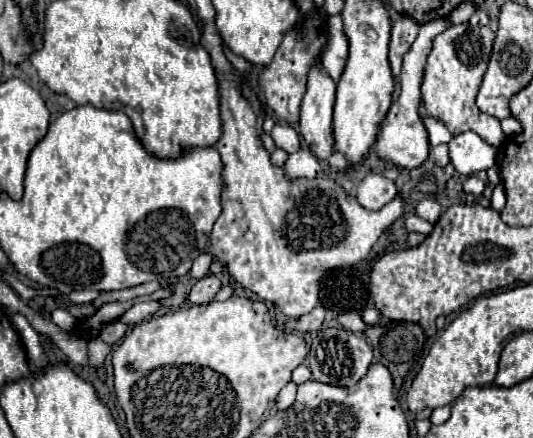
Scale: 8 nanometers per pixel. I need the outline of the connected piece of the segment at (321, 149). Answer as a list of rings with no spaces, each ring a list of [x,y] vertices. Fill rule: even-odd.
[[[320,63],[308,71],[306,93],[300,109],[300,135],[318,159],[328,159],[332,153],[332,111],[336,83]]]

